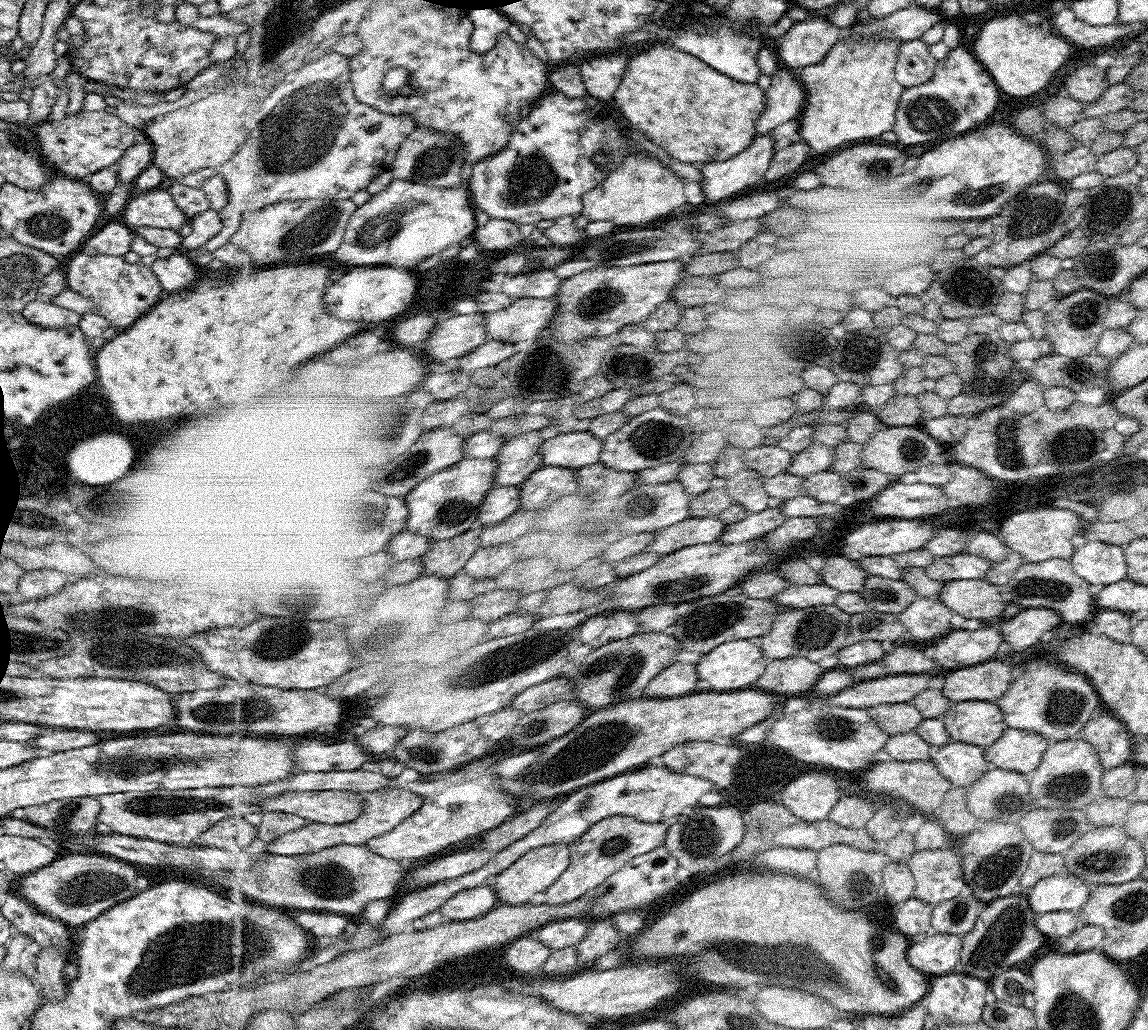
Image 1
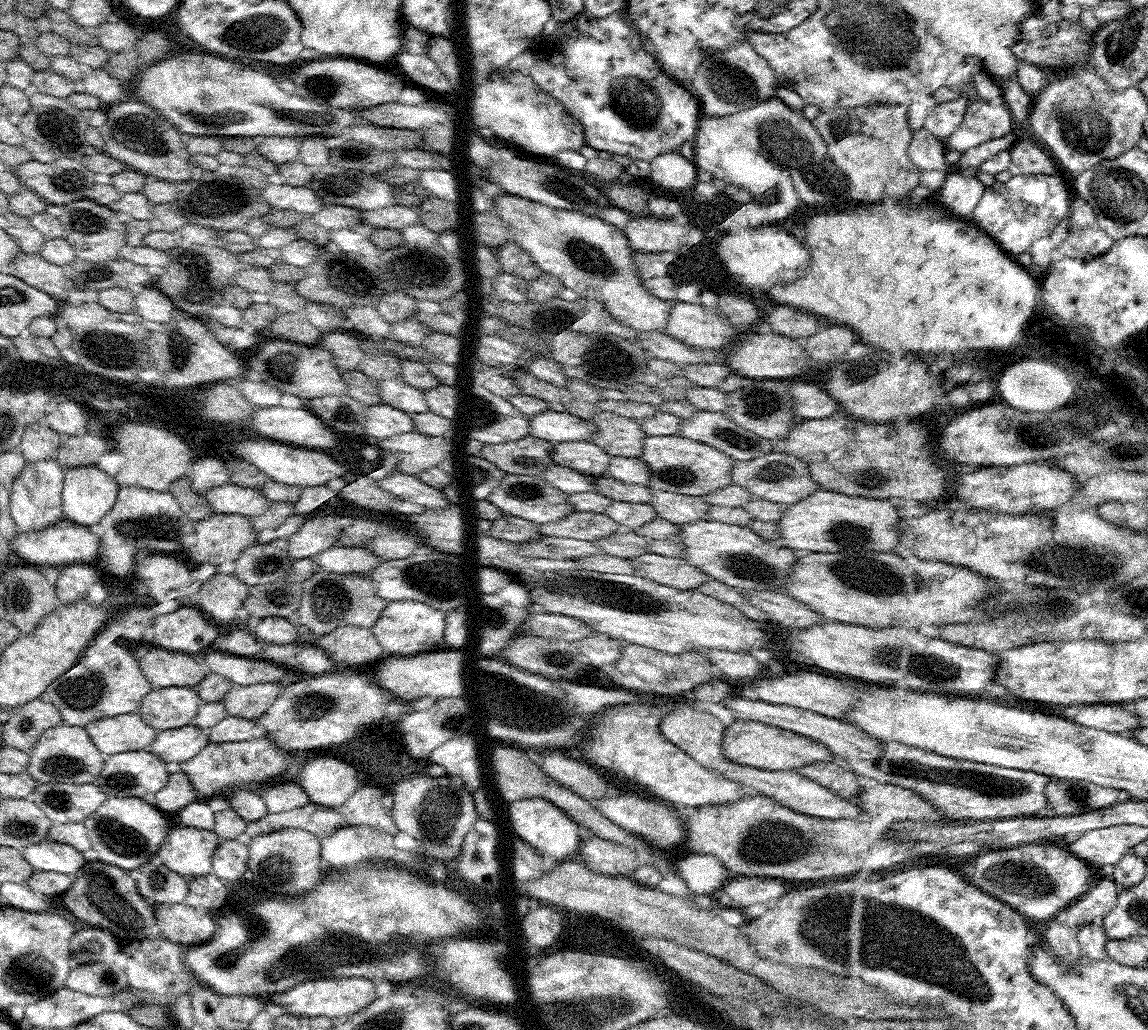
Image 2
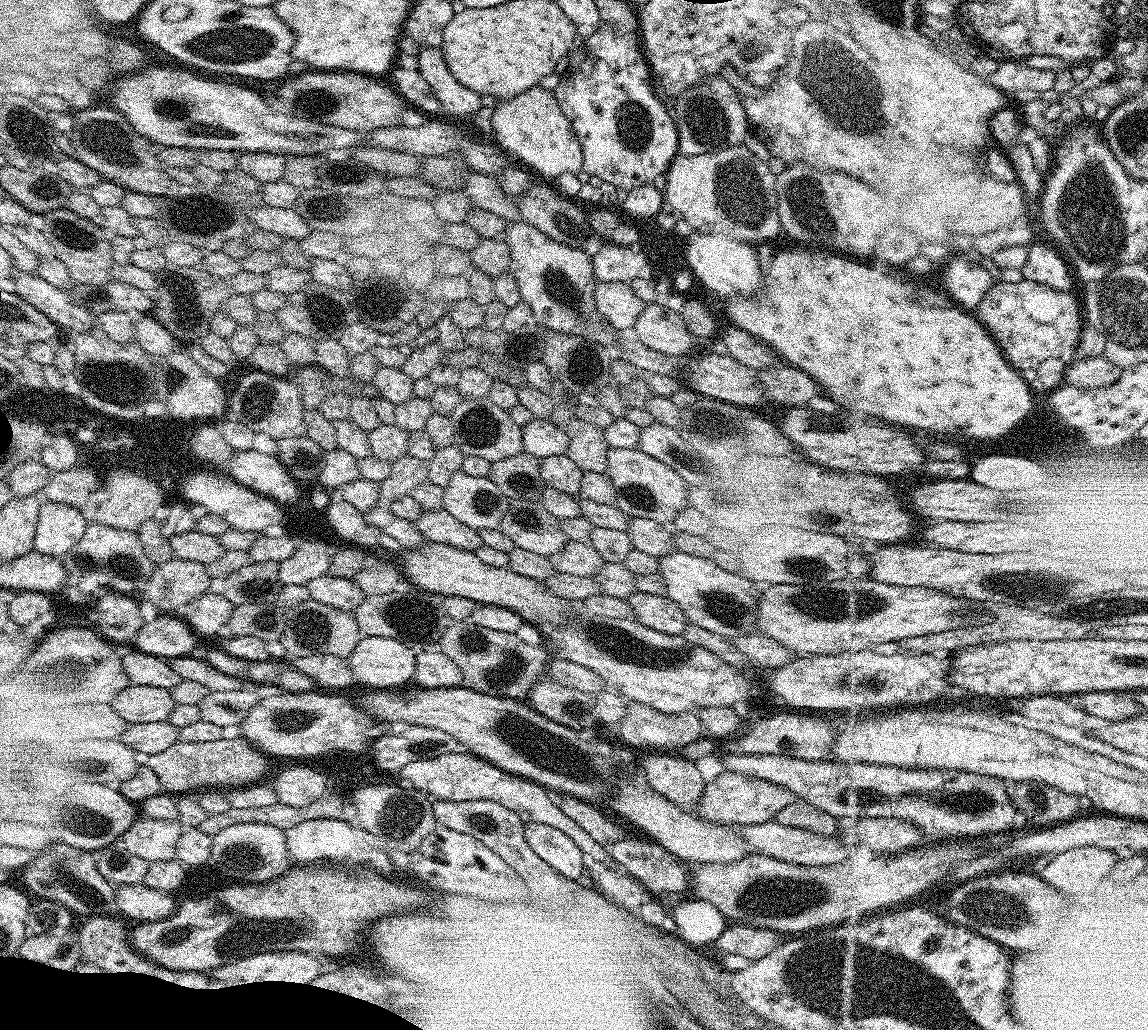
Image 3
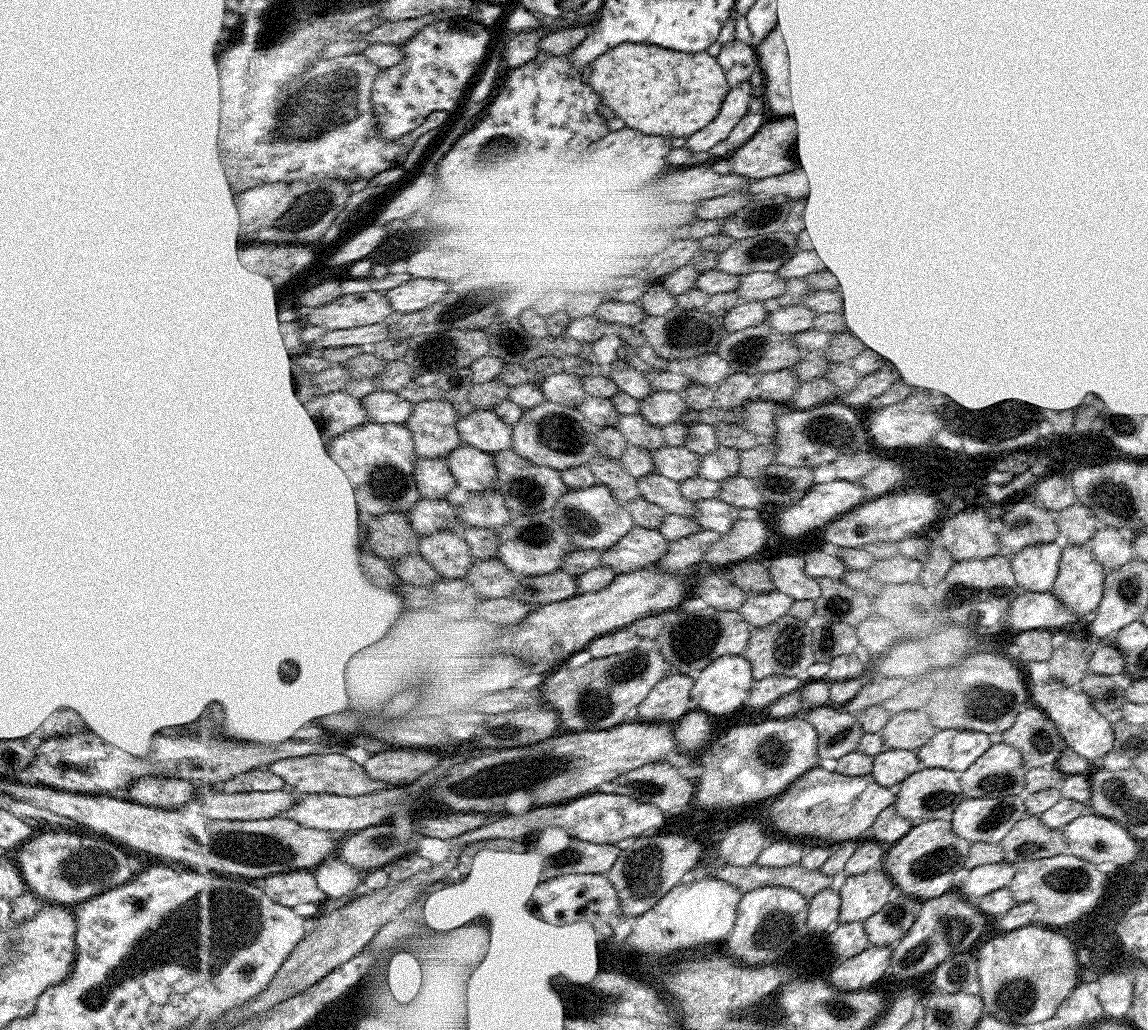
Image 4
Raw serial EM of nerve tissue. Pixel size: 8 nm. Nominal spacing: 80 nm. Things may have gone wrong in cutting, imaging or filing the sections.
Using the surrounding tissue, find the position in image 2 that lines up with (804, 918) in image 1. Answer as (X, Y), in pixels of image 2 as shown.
(331, 903)

